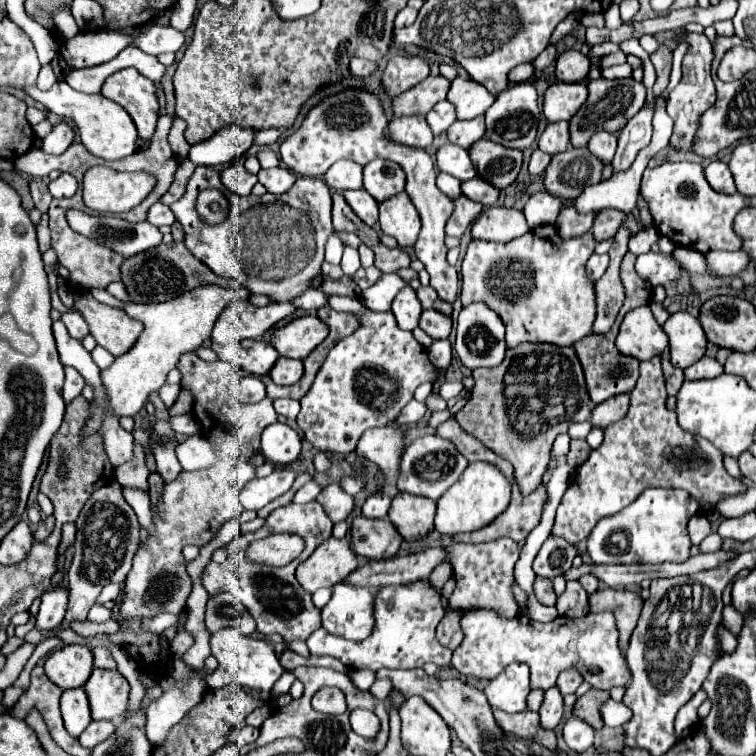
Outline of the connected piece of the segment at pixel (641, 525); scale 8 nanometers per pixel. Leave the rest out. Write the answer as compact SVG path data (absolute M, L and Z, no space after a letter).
M646 488L630 506L614 516L602 518L588 536L588 554L594 564L662 564L662 562L684 562L690 558L690 538L686 524L700 510L698 500L684 490L674 488Z

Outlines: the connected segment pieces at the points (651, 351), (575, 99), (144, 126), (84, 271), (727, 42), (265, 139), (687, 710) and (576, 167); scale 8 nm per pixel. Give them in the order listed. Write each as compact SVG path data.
M640 306L622 320L616 346L626 356L650 360L668 348L668 336L656 322L650 306Z
M554 82L548 86L544 94L544 116L548 122L570 120L578 108L586 102L588 88L584 82L568 84L568 82Z
M124 68L106 78L102 96L120 104L138 128L140 138L152 138L158 120L156 84L142 76L136 68Z
M82 186L78 188L78 192L72 198L60 198L60 200L52 200L48 216L50 216L50 234L52 234L52 248L58 252L58 262L70 272L70 280L68 286L74 292L90 292L94 288L106 288L110 282L118 282L120 280L120 264L124 262L124 256L100 246L94 240L88 240L86 236L74 232L68 224L66 224L66 210L68 208L76 208L82 210L86 214L92 214L90 208L84 206L82 202Z
M718 36L716 38L716 42L714 42L714 60L712 62L716 62L716 64L720 64L720 58L724 56L724 52L728 50L728 48L732 48L732 46L736 46L738 44L738 38L736 36L730 36L730 38L724 38L724 36Z
M270 128L270 130L260 130L256 136L256 144L274 144L280 140L280 136L286 132L286 128Z
M698 690L688 702L686 706L682 706L678 710L678 716L676 716L676 736L686 736L690 732L690 728L696 726L698 722L698 714L696 714L696 708L706 700L706 692Z
M570 146L566 152L552 156L544 172L544 186L554 196L576 198L582 194L582 188L602 180L602 170L602 160L594 158L588 148Z

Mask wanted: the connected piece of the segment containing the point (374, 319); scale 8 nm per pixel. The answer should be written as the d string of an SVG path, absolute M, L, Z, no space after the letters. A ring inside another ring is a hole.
M328 296L328 304L336 310L358 312L362 328L328 352L310 392L300 400L302 410L296 422L314 448L350 454L366 430L392 424L412 400L414 390L422 382L434 382L438 368L430 364L426 350L414 344L412 332L398 328L392 312L366 310L358 298Z

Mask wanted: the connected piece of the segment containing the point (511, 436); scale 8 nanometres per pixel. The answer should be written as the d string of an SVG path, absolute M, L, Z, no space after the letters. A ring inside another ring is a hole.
M526 342L518 344L518 348L506 350L506 358L502 360L502 364L494 368L476 368L472 370L472 376L474 376L472 400L464 408L460 408L454 418L458 420L466 434L478 438L484 446L488 446L502 458L510 460L522 494L530 494L544 480L554 438L560 432L566 432L572 422L584 422L590 418L592 404L586 392L578 356L572 346L560 348L554 344Z

